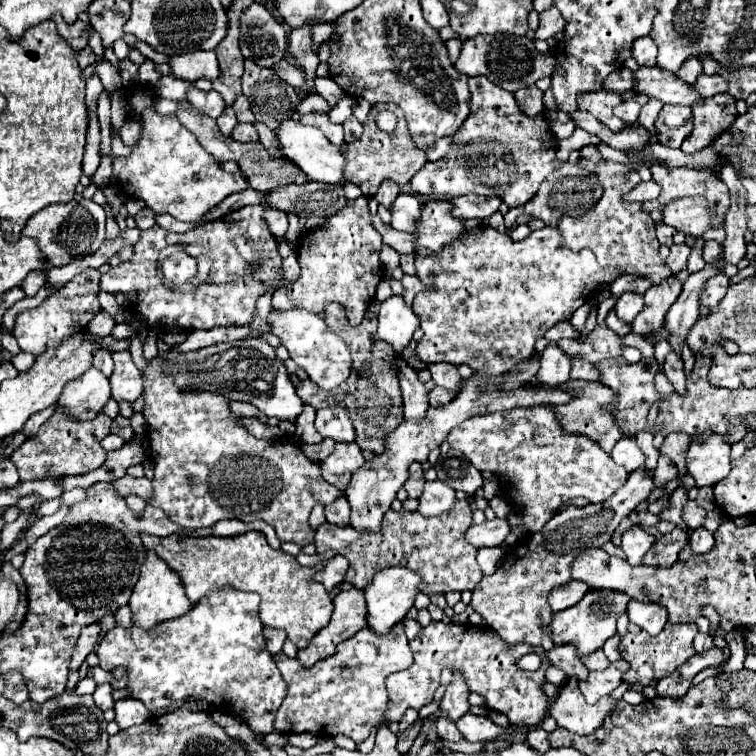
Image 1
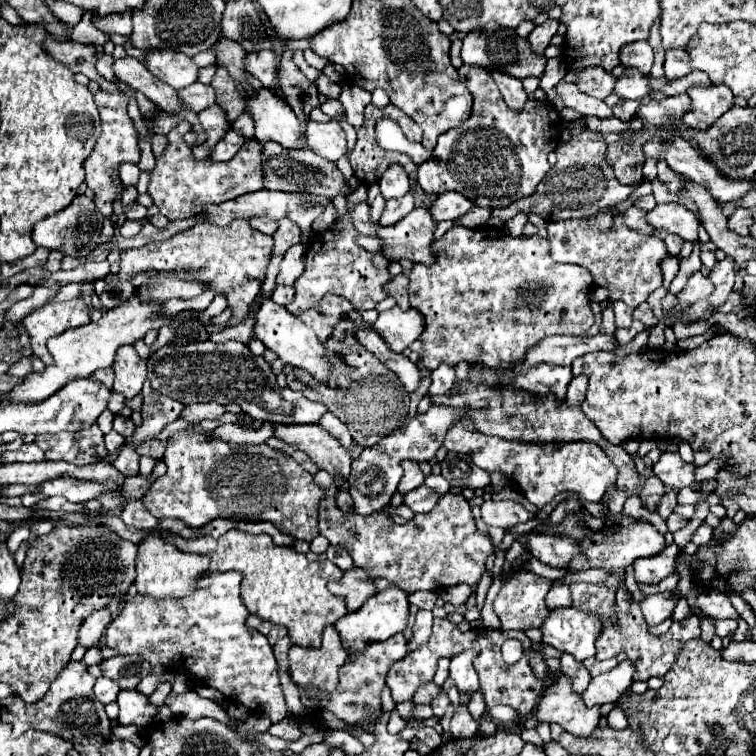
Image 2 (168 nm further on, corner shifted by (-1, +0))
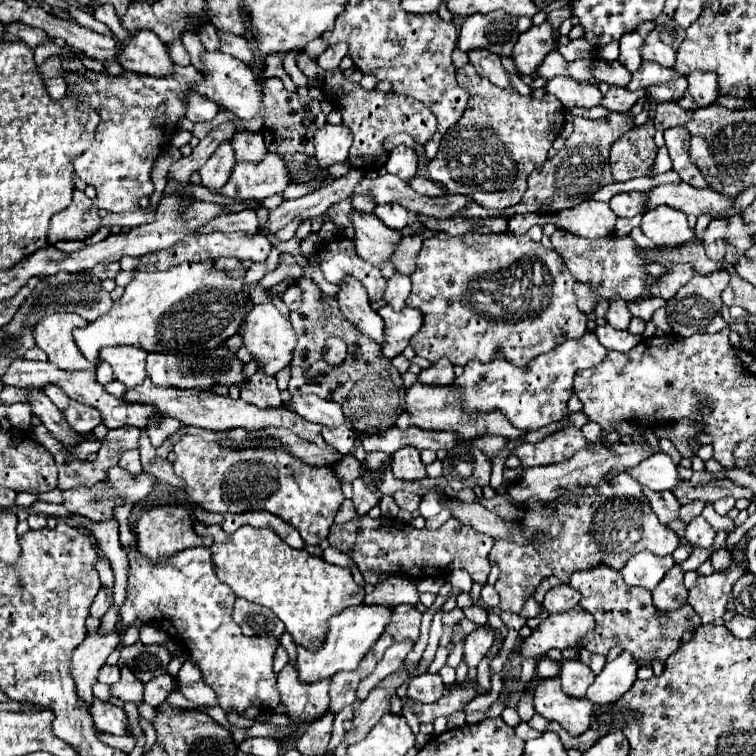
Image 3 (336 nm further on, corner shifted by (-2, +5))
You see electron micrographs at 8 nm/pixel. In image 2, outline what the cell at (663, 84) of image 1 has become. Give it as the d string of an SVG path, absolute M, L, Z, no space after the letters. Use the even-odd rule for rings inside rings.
M628 68L616 82L614 92L620 98L632 98L632 100L640 100L642 96L648 96L652 92L650 86L650 78L646 74L642 74L640 70Z

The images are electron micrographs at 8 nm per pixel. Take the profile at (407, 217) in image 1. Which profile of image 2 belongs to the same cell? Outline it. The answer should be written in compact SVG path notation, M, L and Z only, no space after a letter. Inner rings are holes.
M410 194L398 198L398 200L388 200L386 202L386 210L380 218L380 224L382 226L392 226L396 224L398 220L402 220L410 210L414 210L414 198Z

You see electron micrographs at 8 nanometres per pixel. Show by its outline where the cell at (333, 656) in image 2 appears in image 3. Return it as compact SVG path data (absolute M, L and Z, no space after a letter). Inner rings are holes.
M285 665L285 667L279 671L275 689L279 691L281 703L285 705L285 715L291 719L291 729L287 731L285 737L293 737L297 725L317 721L317 719L323 717L323 713L327 713L327 709L329 709L329 679L323 679L323 681L311 683L311 685L305 685L305 683L299 681L297 669L295 669L293 665Z

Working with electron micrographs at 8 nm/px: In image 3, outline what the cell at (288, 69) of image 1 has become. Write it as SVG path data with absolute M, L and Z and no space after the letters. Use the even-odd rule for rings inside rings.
M219 31L219 41L221 41L221 51L229 53L233 57L237 57L243 63L253 63L253 51L251 51L251 43L245 37L239 35L231 35L231 33L223 33Z

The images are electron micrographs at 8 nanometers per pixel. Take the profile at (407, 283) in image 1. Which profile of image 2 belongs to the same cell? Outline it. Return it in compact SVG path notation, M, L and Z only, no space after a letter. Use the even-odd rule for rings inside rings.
M398 274L396 278L392 278L386 284L386 292L396 298L396 302L402 310L410 308L410 304L408 304L408 276L406 274Z

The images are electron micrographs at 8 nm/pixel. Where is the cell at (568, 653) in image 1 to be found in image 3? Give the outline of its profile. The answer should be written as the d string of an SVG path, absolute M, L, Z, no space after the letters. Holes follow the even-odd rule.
M579 659L573 661L563 661L561 663L561 671L559 671L559 679L563 685L563 691L575 699L583 699L587 687L593 683L595 675L591 673L591 669L581 663Z

